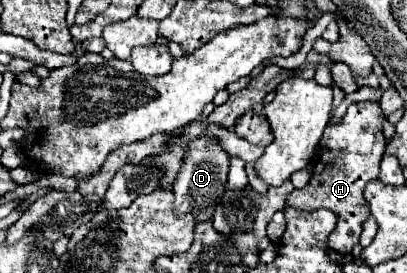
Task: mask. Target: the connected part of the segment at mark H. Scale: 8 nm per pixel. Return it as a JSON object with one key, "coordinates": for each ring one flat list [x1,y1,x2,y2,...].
{"coordinates":[[358,102,350,104,348,112,340,122,330,122,322,134,320,156,314,162,312,176,302,190,294,190,286,198,286,206,298,212,310,212,328,208,338,216,336,228,328,238,328,246,342,256,352,256,352,248,358,244,362,234,362,224,370,216,370,204,364,198,364,188,378,180,380,160,384,156,386,138,382,134,384,114,378,102]]}

